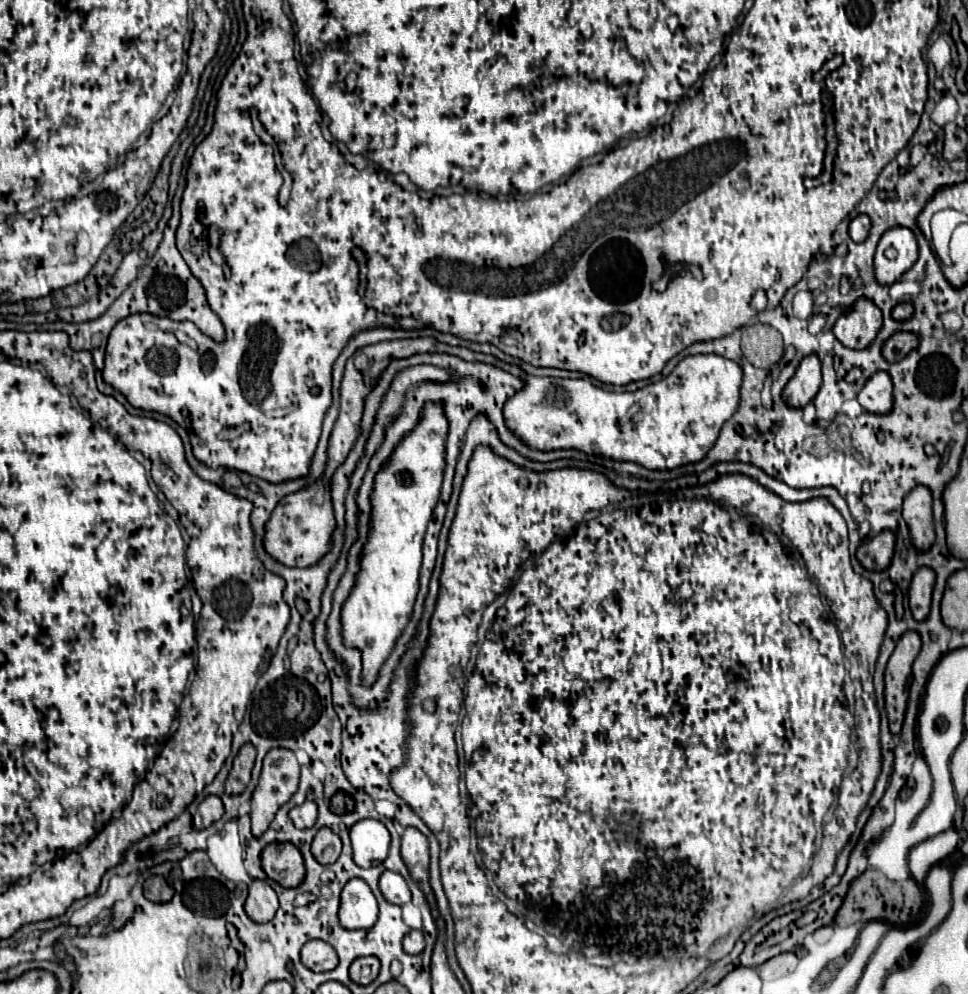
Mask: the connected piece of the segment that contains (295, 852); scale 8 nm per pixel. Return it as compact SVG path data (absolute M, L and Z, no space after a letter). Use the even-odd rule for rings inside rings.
M270 844L262 852L262 868L270 880L284 888L296 888L302 884L306 868L300 850L294 844Z

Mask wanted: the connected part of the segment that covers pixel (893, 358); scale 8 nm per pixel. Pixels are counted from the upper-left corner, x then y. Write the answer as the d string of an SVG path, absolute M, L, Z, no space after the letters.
M896 332L882 344L882 356L886 362L898 362L902 360L910 350L914 350L918 344L918 336L912 332Z

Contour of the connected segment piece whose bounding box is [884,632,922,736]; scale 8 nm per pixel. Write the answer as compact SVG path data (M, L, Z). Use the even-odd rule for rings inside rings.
M906 632L892 652L886 672L884 672L884 694L886 694L886 714L890 722L892 736L900 734L904 722L904 708L908 700L908 682L912 676L912 662L920 652L920 636L916 632Z

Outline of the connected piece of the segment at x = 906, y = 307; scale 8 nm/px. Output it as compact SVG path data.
M898 304L892 310L892 318L898 320L898 322L904 322L904 320L908 320L912 316L912 312L914 312L914 306L912 304Z

